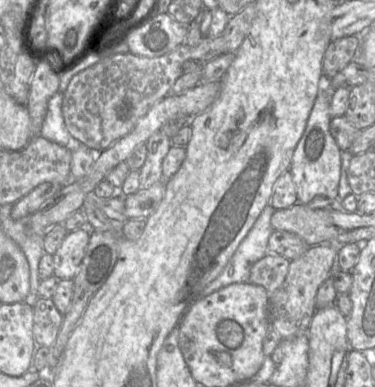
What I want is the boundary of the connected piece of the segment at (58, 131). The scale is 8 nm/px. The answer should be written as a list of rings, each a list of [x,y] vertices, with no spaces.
[[[56,92],[51,96],[40,135],[73,151],[84,144],[69,133],[62,113],[62,103],[63,93]]]

